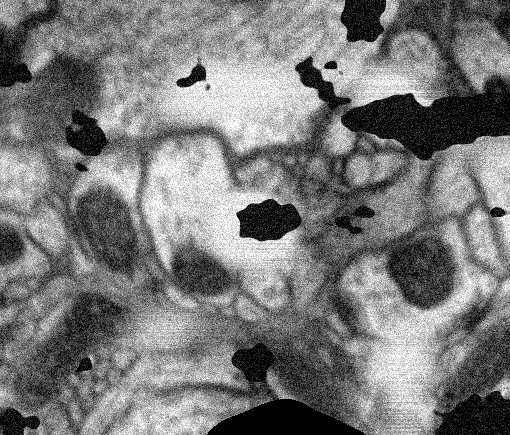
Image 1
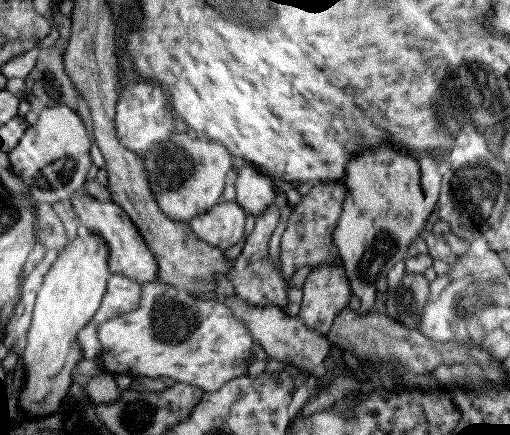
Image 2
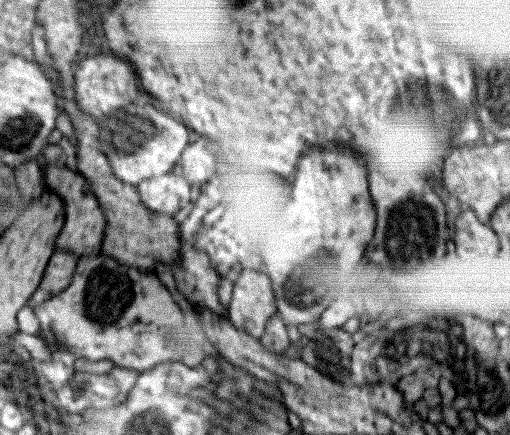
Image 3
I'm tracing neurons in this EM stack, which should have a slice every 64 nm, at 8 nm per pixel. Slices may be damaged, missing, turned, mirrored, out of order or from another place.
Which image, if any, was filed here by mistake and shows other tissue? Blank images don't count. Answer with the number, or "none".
none

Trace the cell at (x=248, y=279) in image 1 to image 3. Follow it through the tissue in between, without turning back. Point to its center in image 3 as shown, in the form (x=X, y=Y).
(x=255, y=298)

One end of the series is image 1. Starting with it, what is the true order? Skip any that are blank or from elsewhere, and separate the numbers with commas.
1, 3, 2

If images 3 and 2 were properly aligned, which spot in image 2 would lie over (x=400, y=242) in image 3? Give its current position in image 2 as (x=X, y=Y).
(x=463, y=203)

